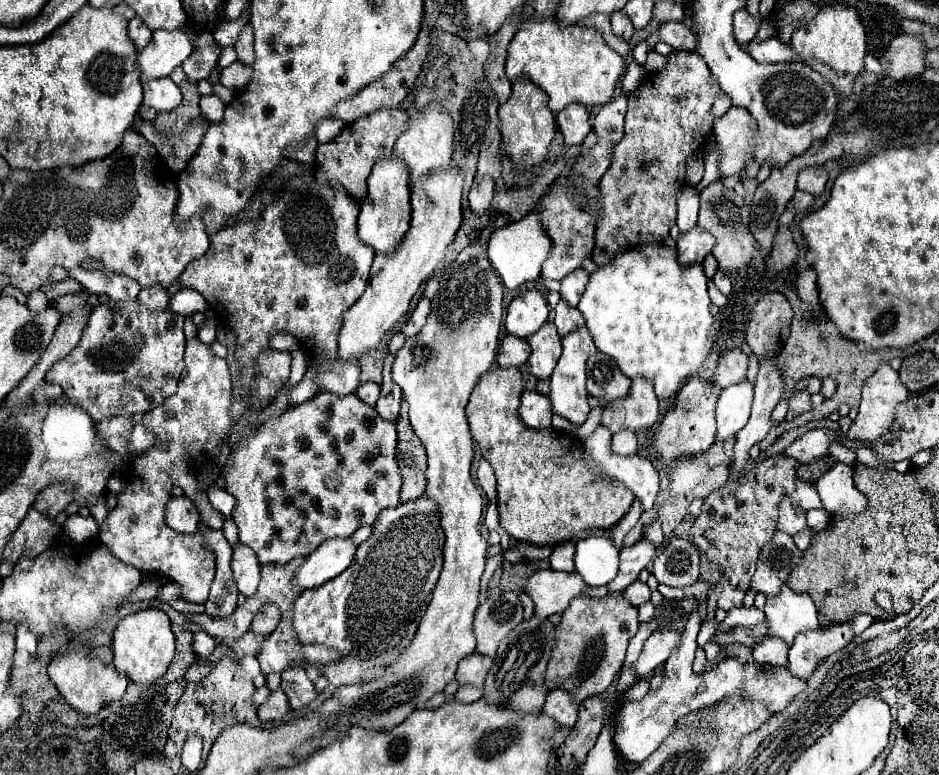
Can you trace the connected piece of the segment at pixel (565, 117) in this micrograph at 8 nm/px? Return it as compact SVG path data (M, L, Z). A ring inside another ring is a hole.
M569 104L567 108L563 108L557 114L557 124L561 134L565 136L565 144L569 146L581 144L591 132L591 120L583 104Z

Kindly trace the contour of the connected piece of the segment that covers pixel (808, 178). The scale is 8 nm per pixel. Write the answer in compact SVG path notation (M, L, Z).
M809 166L809 168L803 168L799 172L797 188L803 190L803 192L819 196L825 190L825 184L827 184L827 170L825 170L825 166Z

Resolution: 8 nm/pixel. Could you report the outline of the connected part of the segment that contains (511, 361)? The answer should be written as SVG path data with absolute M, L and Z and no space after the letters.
M507 334L501 344L499 344L499 354L497 362L501 368L511 368L511 366L523 366L531 354L531 346L527 344L525 338L517 338Z

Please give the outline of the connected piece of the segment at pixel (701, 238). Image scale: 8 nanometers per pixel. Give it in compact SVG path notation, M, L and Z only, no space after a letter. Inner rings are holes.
M695 226L693 230L689 230L677 238L679 264L683 264L683 266L691 266L697 262L701 264L703 258L713 250L713 246L715 246L715 238L707 230Z

